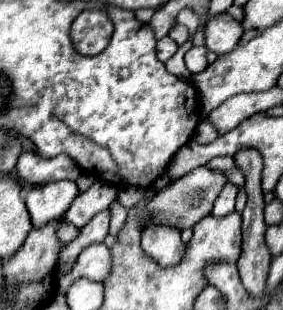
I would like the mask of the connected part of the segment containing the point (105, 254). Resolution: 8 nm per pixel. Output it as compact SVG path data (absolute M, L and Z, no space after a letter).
M96 243L92 247L86 247L76 265L72 267L70 273L54 273L56 277L56 291L58 293L66 293L66 289L78 281L80 277L92 279L92 281L104 281L110 275L110 267L112 267L112 255L110 249L104 243Z

